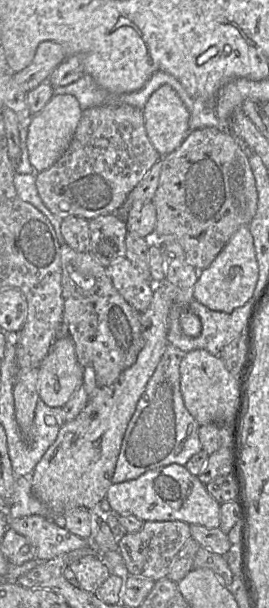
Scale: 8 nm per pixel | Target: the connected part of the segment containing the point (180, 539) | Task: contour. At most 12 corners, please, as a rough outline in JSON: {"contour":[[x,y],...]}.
{"contour":[[145,521],[117,543],[127,573],[167,577],[185,522]]}

